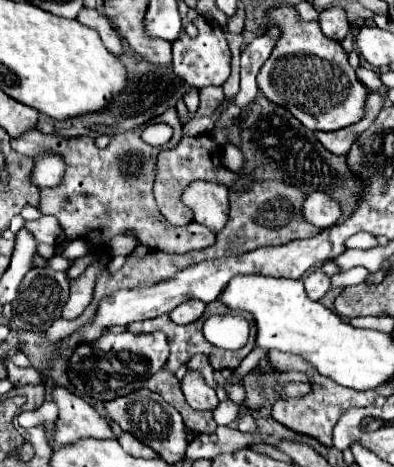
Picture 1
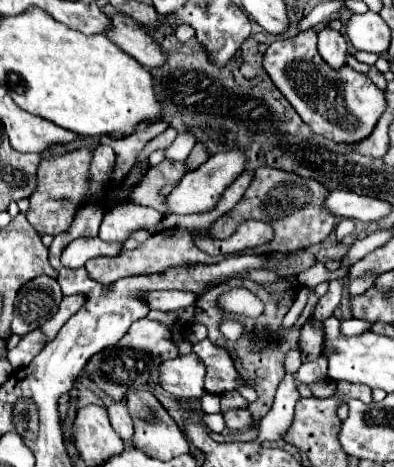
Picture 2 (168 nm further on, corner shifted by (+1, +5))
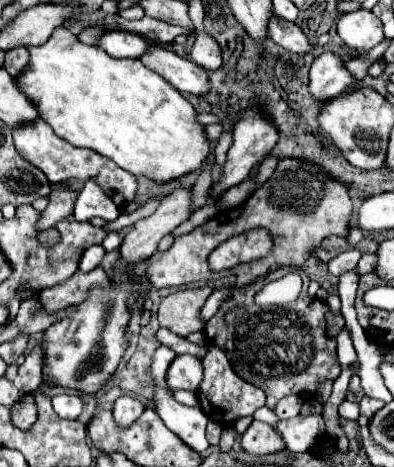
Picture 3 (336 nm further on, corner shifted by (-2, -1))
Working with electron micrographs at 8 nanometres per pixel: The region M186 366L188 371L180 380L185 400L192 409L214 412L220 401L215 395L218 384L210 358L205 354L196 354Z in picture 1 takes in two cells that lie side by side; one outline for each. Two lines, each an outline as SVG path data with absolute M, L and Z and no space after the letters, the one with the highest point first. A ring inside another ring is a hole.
M196 354L188 361L186 366L187 370L195 370L195 372L202 373L202 378L205 379L211 388L215 389L218 387L212 362L210 362L210 358L205 356L205 354Z
M188 370L180 380L181 392L185 395L185 400L192 409L197 411L214 412L220 401L215 395L215 389L208 385L202 373L195 370Z

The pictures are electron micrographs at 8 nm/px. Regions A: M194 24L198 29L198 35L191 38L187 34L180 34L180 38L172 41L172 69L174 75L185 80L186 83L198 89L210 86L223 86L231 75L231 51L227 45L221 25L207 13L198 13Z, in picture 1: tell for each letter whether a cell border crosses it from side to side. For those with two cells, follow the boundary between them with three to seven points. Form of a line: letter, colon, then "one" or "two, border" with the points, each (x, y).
A: one

